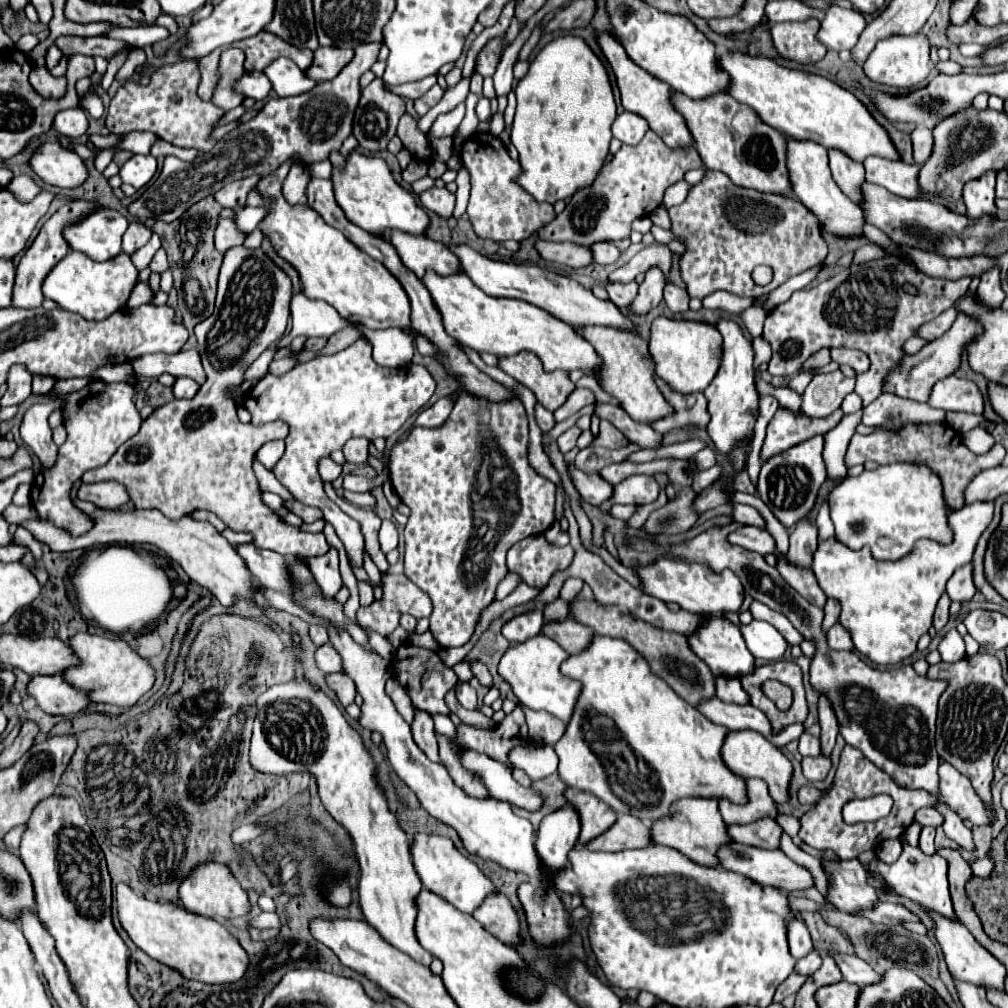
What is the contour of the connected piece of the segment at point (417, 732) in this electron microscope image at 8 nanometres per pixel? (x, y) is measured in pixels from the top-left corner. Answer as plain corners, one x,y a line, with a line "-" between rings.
417,711
417,717
415,717
415,721
411,723
411,731
413,731
413,739
415,739
417,747
419,747
431,761
441,763
439,751
437,751
437,739
435,739
431,715
427,715
425,711

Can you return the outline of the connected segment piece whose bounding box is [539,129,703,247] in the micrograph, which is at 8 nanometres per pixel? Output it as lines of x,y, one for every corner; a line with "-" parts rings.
647,131
639,145
623,145
619,153
599,173
599,179
587,191
579,191
571,197
565,211
555,217
539,239
543,241
573,241
579,245
593,245
599,241
623,241
629,239
631,223
637,217
647,217
663,201
669,185
683,181
685,173
703,167
695,147
671,149
655,131

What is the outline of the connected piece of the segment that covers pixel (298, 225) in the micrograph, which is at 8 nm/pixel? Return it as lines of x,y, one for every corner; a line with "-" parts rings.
291,161
283,163
277,171
259,181
259,195
269,201
267,215
259,223
261,233
271,241
279,257
295,267
301,281
301,293
309,299
321,299
337,309
347,319
355,319
369,329
401,327
411,325
411,305
401,283
375,259
355,247
339,229
327,225
317,211
307,205
291,205
283,197
281,185
289,173

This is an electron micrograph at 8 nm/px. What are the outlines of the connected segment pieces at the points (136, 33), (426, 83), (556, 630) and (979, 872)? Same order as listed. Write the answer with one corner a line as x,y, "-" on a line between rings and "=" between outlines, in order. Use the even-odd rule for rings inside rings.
139,25
139,27
131,27
131,29
111,29
109,33
103,33
107,37
115,37
115,39
123,39
123,41
129,41
131,45
137,45
137,47
145,47
145,45
151,45
151,43
157,43
161,39
165,39
169,35
169,31
165,27
159,27
159,25
=
429,75
427,79
413,81
413,83
405,83
405,85
397,85
397,87
385,85
385,89
391,91
391,93
395,93
395,95
399,95
399,97
407,97
407,99
411,99
411,101
417,101
417,99
419,99
423,93
427,93
427,89
429,89
431,85
435,85
435,83
437,83
437,77
435,77
435,75
=
563,619
563,621
549,621
543,625
543,635
551,637
553,641
557,641
569,655
575,655
579,651
583,651
591,637
593,637
593,631
573,619
=
971,859
969,865
971,865
971,871
973,871
977,877
987,877
987,875
991,873
991,867
993,867
991,859

